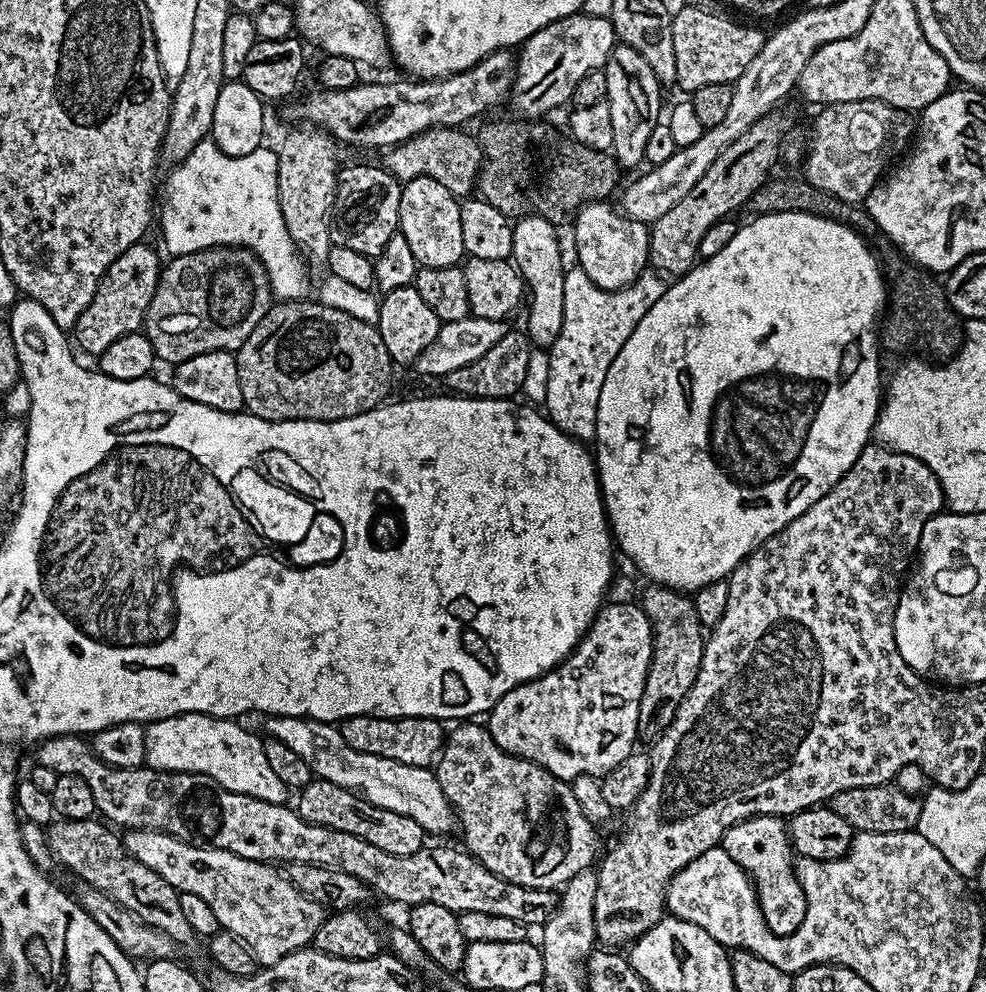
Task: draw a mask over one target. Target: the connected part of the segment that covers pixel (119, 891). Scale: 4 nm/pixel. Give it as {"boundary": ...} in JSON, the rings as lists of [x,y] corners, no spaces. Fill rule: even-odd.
{"boundary":[[[55,819],[47,825],[46,835],[48,845],[55,861],[65,864],[78,879],[89,888],[102,890],[118,906],[130,910],[142,922],[162,930],[162,934],[170,934],[178,946],[184,946],[194,940],[190,922],[182,914],[180,893],[162,874],[154,874],[150,866],[142,866],[138,858],[131,856],[124,849],[123,839],[111,832],[113,829],[99,819],[91,820],[62,820]]]}

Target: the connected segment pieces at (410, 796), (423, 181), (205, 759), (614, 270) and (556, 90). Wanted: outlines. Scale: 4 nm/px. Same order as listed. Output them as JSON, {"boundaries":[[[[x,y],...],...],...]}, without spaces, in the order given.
{"boundaries":[[[[273,716],[267,721],[271,739],[285,743],[310,766],[313,777],[334,782],[355,792],[366,802],[382,806],[382,810],[394,810],[394,814],[406,814],[414,818],[425,833],[448,832],[454,828],[454,809],[446,798],[432,768],[406,766],[406,762],[394,762],[390,758],[378,758],[378,754],[362,754],[354,750],[346,738],[342,738],[339,727],[326,720],[306,720],[302,716]]],[[[423,176],[407,181],[400,189],[399,235],[410,242],[417,265],[426,268],[454,268],[465,259],[462,242],[461,201],[434,178]]],[[[183,712],[180,716],[153,720],[144,729],[147,767],[160,768],[163,772],[197,772],[214,778],[214,782],[226,786],[226,790],[275,804],[285,803],[290,789],[270,767],[264,740],[240,724],[243,723],[232,718],[217,718],[201,712]]],[[[611,203],[588,204],[576,215],[576,244],[580,247],[578,267],[590,276],[594,286],[606,291],[618,291],[638,278],[640,272],[649,267],[649,225],[629,220],[619,211],[612,212]]],[[[583,11],[547,24],[524,41],[514,60],[514,79],[510,93],[510,105],[517,117],[536,122],[547,112],[567,105],[574,94],[574,86],[586,78],[586,74],[599,72],[612,57],[612,49],[618,41],[611,19],[607,16],[592,17]]]]}

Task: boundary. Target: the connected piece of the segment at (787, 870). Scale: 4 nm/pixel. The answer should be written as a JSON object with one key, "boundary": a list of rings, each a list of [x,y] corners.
{"boundary":[[[751,816],[726,830],[722,847],[751,880],[769,930],[779,936],[799,932],[802,918],[806,918],[808,893],[800,882],[797,865],[792,865],[794,849],[787,823],[779,816]]]}

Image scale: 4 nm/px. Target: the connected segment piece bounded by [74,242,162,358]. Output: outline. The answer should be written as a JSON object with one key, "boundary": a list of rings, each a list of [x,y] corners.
{"boundary":[[[141,242],[130,246],[100,277],[94,298],[82,310],[74,329],[74,344],[77,349],[89,352],[92,358],[98,358],[110,342],[118,342],[131,332],[141,331],[144,323],[144,315],[150,306],[150,298],[154,298],[154,290],[160,281],[162,271],[162,259],[148,242]]]}

